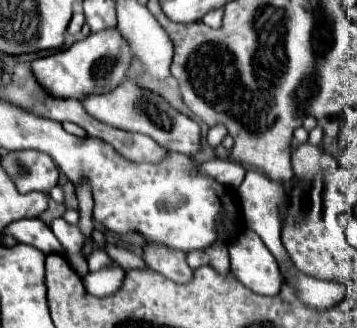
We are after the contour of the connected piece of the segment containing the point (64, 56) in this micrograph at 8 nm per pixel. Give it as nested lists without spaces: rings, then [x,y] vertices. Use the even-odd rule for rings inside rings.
[[[102,30],[98,34],[90,34],[76,44],[72,44],[68,50],[60,50],[52,56],[38,58],[30,62],[30,70],[38,84],[52,96],[52,98],[74,98],[84,100],[92,94],[106,94],[114,90],[124,80],[124,72],[130,66],[130,48],[126,42],[122,42],[122,36],[118,30]],[[120,58],[120,66],[118,66]]]

